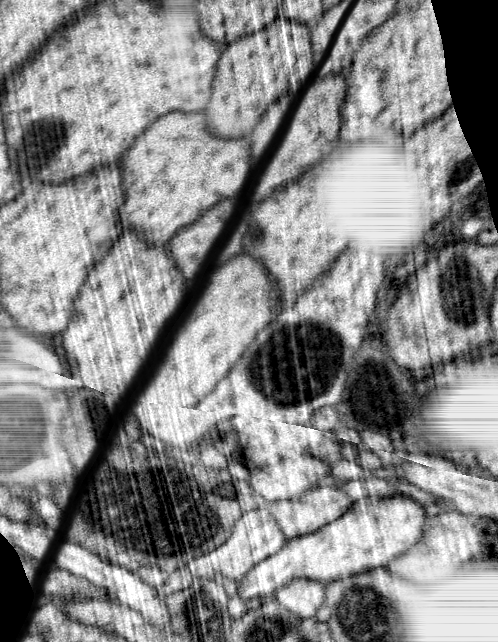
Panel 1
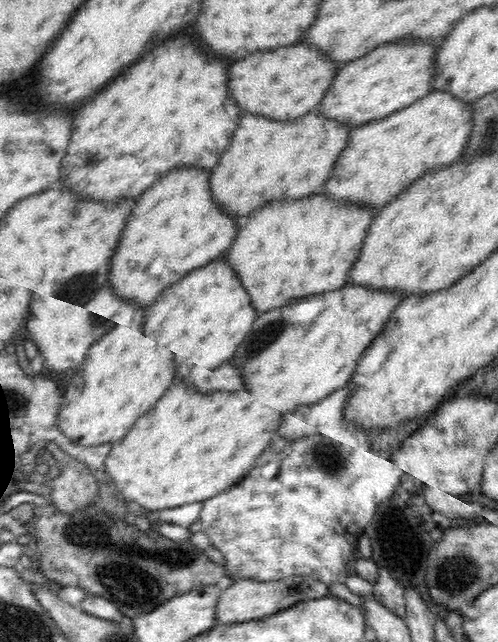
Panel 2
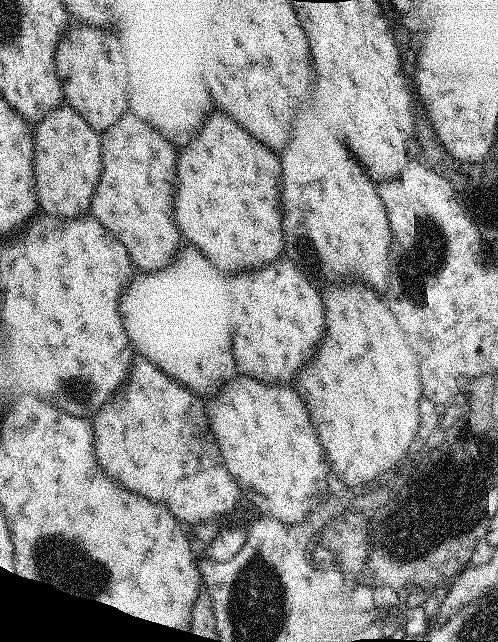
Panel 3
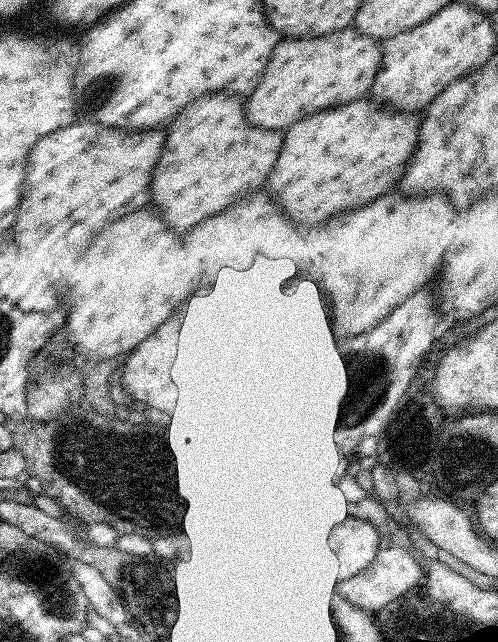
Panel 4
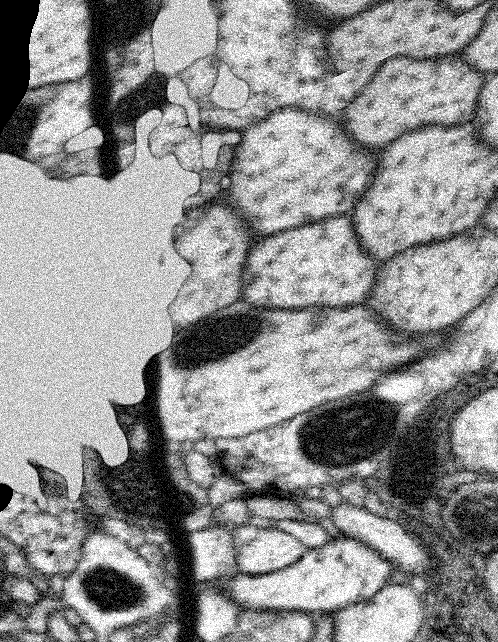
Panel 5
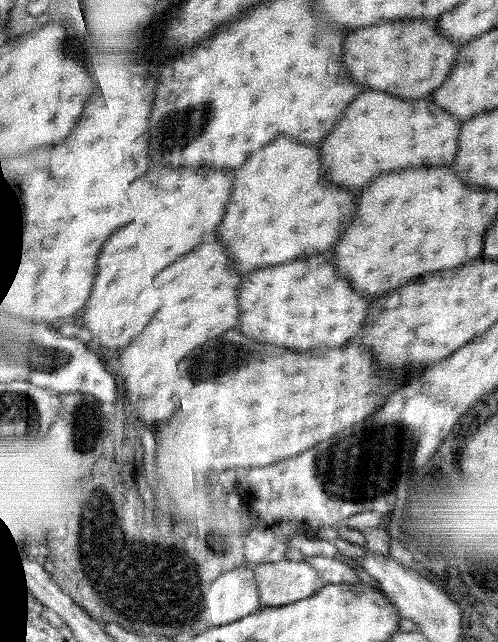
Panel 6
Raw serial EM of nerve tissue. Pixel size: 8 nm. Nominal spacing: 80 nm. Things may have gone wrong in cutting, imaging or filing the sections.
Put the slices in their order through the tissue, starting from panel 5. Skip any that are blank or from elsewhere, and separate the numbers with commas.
5, 6, 1, 4, 3, 2

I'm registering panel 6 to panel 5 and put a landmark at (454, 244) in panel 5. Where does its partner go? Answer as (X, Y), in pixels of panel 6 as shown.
(467, 265)

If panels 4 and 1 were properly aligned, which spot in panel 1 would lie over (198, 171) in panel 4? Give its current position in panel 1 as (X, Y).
(157, 199)

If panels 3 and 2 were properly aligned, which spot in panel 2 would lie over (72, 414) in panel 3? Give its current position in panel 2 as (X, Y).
(67, 159)

